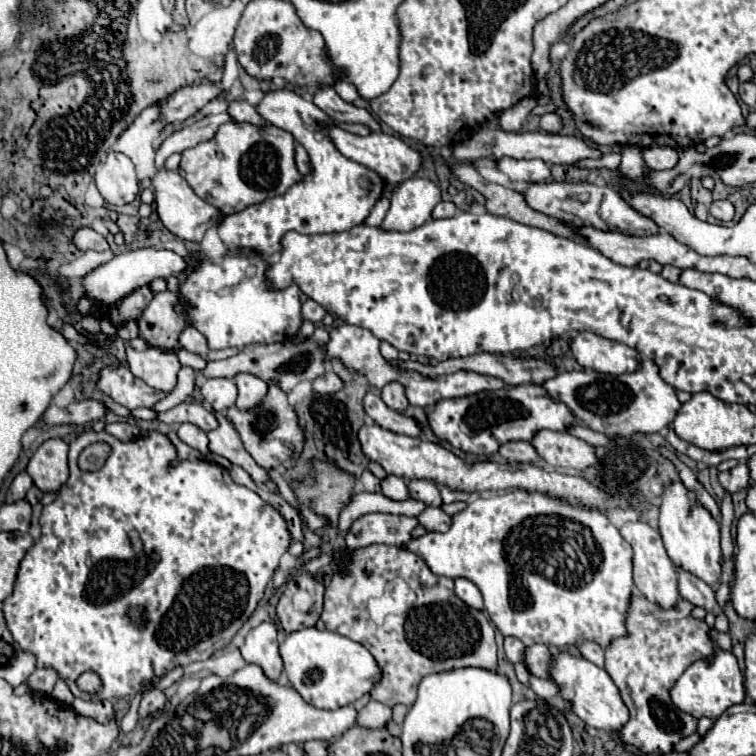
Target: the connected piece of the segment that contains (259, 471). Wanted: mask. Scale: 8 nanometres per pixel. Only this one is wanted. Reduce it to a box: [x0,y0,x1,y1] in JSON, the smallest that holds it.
[207,412,269,484]

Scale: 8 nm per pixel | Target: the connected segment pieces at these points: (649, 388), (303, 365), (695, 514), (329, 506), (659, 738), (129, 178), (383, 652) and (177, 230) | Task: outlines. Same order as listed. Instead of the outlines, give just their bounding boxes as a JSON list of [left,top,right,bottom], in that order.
[[545,356,681,438],[203,338,325,392],[659,480,721,586],[291,462,355,526],[605,594,717,754],[95,152,139,206],[321,544,497,706],[151,168,223,242]]

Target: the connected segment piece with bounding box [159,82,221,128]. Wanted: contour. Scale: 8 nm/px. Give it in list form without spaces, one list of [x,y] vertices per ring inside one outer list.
[[[211,82],[179,88],[175,94],[171,94],[171,98],[159,104],[159,120],[165,124],[165,128],[171,126],[173,122],[183,122],[195,112],[199,112],[209,100],[217,98],[219,94],[221,88],[213,86]]]

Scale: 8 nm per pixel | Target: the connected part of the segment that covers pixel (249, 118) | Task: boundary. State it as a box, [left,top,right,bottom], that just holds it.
[227,100,267,126]

